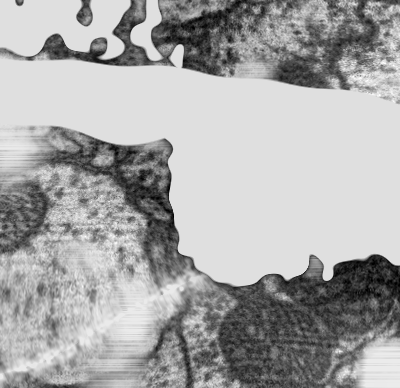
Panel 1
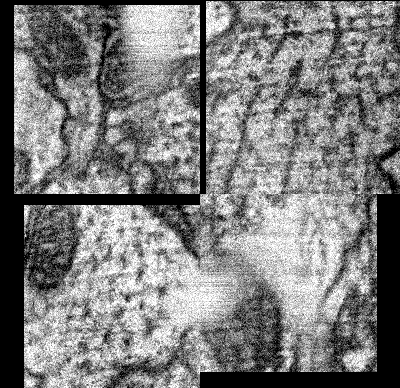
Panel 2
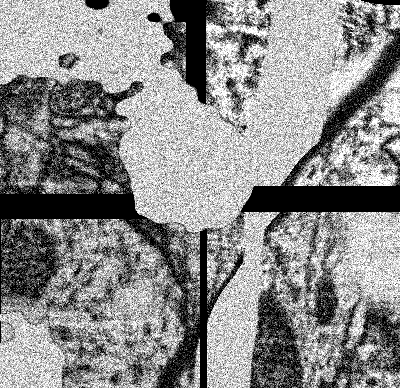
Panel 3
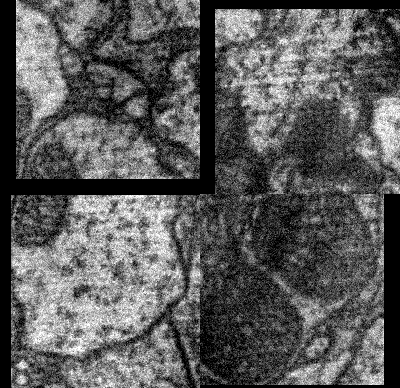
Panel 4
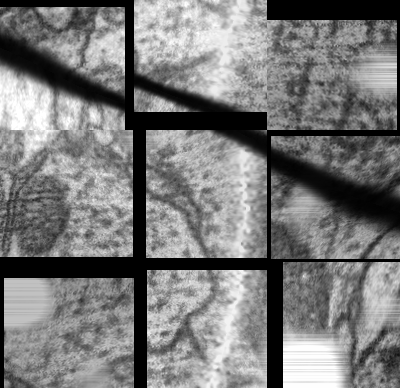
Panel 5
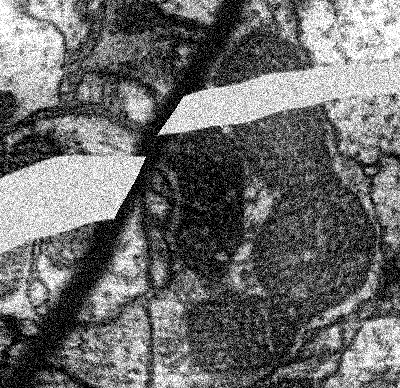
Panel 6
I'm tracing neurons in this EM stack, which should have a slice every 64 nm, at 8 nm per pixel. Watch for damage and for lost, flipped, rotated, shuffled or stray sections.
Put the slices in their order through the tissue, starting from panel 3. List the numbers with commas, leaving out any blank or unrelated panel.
3, 2, 5, 4, 1, 6

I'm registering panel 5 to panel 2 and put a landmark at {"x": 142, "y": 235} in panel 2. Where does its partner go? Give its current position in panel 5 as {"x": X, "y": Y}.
{"x": 152, "y": 221}

